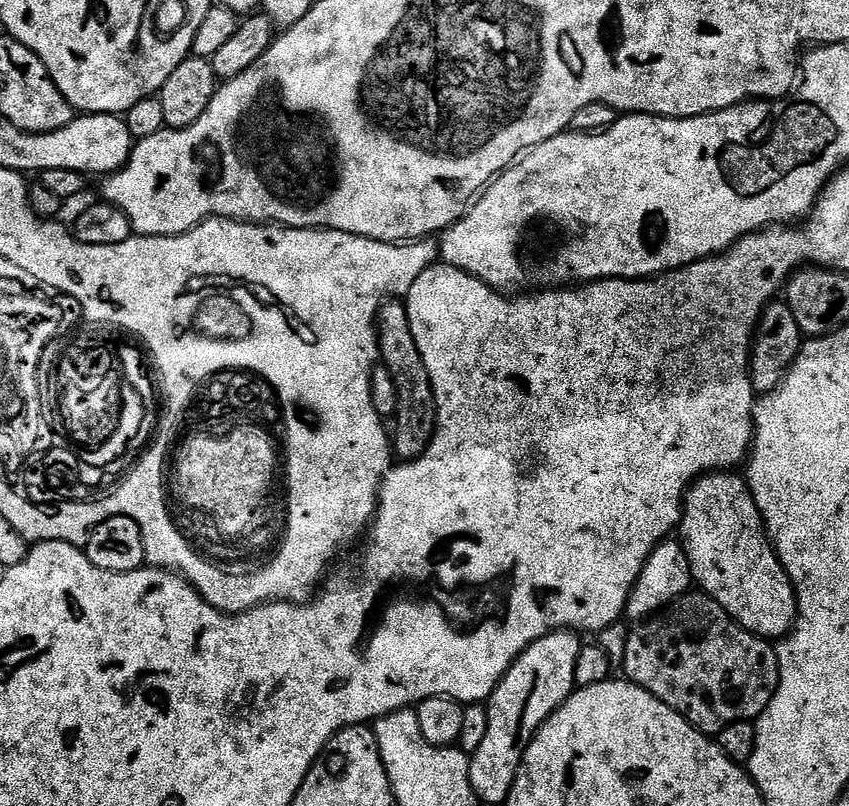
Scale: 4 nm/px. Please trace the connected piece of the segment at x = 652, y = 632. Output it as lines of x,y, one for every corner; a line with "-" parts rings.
685,594
679,596
677,600
672,601
667,608
647,617
639,622
633,623
632,633
624,640
624,672
631,683
637,684
642,690
649,692
654,698
658,698
666,706
670,706
675,712
689,720
694,727
705,734
718,734
728,724
739,724
741,722
755,721
757,716
761,716
766,710
766,706
770,702
770,698
776,692
776,685
780,682
780,664
776,660
775,647
767,639
759,636
753,636
751,632
747,632
740,627
721,604
711,600
709,596
703,594

